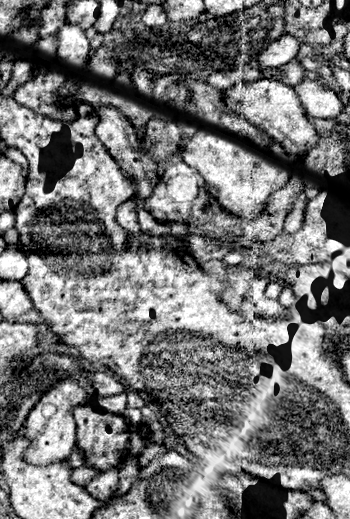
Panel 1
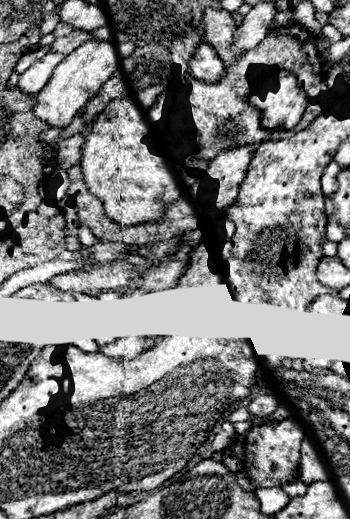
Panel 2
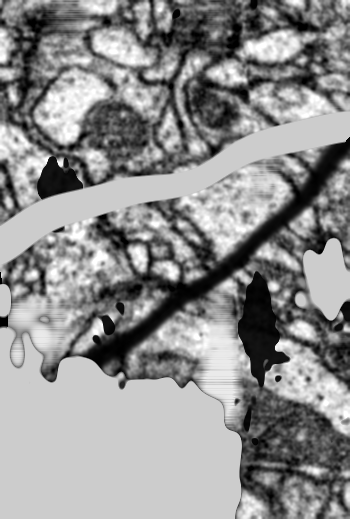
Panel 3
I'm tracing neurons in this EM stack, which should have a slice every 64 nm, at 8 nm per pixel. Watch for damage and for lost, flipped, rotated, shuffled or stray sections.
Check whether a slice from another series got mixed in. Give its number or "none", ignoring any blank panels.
none

